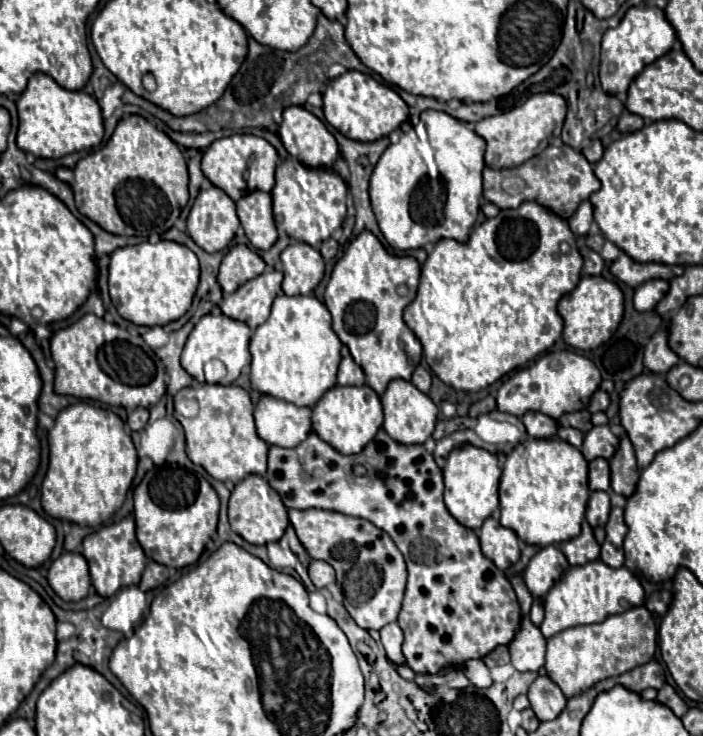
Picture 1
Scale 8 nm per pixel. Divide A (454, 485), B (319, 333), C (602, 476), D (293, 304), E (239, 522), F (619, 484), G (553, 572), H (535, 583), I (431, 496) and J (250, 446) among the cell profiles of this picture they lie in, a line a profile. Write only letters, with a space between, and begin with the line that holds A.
A
B D
C
E
F
G H
I
J

